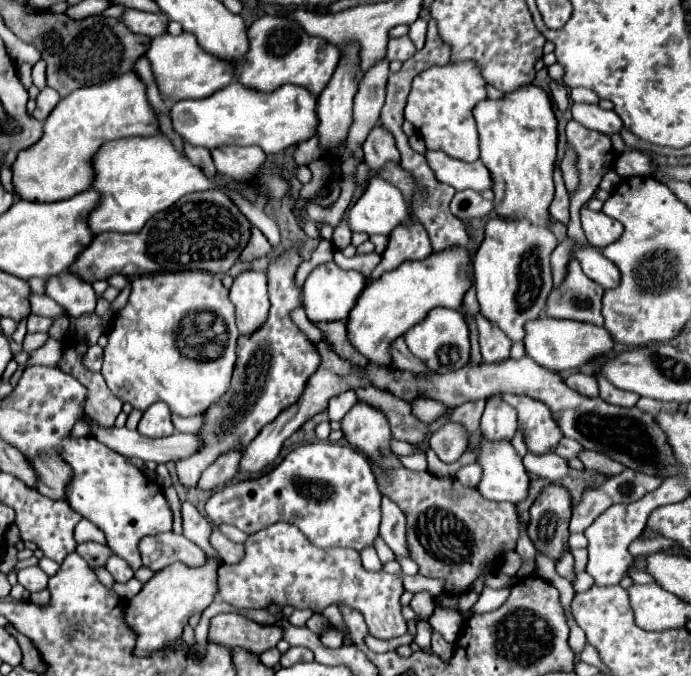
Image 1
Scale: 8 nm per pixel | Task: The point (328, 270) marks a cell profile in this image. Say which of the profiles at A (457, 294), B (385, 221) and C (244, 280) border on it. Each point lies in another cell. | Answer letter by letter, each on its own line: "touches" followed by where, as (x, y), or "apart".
A: touches (355, 302)
B: apart
C: apart

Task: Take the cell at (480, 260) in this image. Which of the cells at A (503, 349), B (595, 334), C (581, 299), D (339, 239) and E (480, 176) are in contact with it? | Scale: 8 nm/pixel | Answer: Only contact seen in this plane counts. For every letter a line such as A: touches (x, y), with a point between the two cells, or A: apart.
A: touches (497, 325)
B: touches (527, 321)
C: touches (545, 300)
D: apart
E: apart

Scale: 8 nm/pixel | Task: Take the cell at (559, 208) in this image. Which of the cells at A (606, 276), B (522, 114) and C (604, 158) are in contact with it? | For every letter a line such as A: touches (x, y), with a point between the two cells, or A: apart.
A: apart
B: touches (554, 191)
C: touches (568, 207)

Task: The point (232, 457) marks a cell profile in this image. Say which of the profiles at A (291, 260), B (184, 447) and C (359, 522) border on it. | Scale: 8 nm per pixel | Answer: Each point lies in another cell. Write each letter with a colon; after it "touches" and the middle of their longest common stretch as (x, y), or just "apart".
A: touches (215, 460)
B: apart
C: touches (219, 486)

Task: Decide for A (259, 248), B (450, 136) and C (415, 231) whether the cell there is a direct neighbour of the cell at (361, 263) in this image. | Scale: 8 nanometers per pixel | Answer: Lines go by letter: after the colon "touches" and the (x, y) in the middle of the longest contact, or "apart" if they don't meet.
A: apart
B: apart
C: touches (376, 265)

